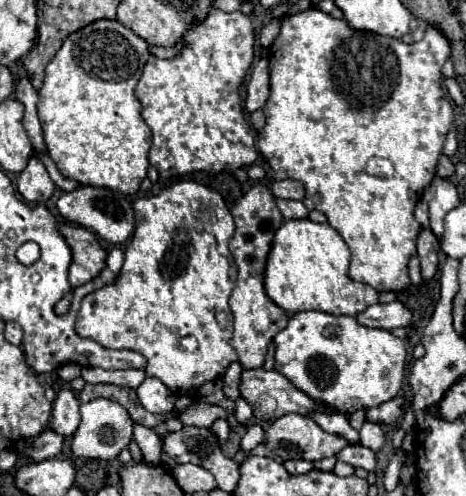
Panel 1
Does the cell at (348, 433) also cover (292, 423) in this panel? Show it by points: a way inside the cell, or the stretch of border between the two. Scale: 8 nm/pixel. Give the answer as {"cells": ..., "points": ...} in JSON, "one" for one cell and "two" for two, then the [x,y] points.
{"cells":"two","points":[[307,414],[324,431],[341,435],[349,441],[349,444]]}

